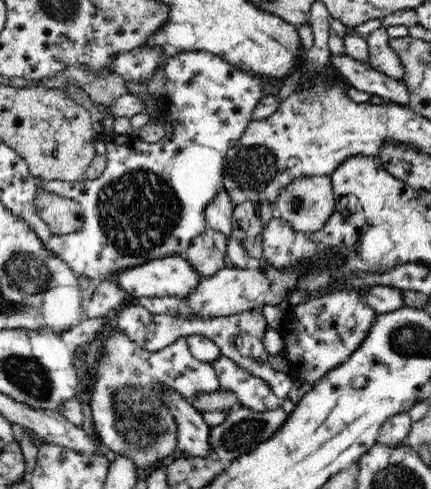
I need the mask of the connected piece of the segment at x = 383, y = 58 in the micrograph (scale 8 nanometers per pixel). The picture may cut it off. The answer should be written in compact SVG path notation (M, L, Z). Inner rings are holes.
M384 26L375 29L368 35L366 41L370 55L368 55L366 63L388 75L388 77L402 80L404 68L399 55L390 47L389 39Z

